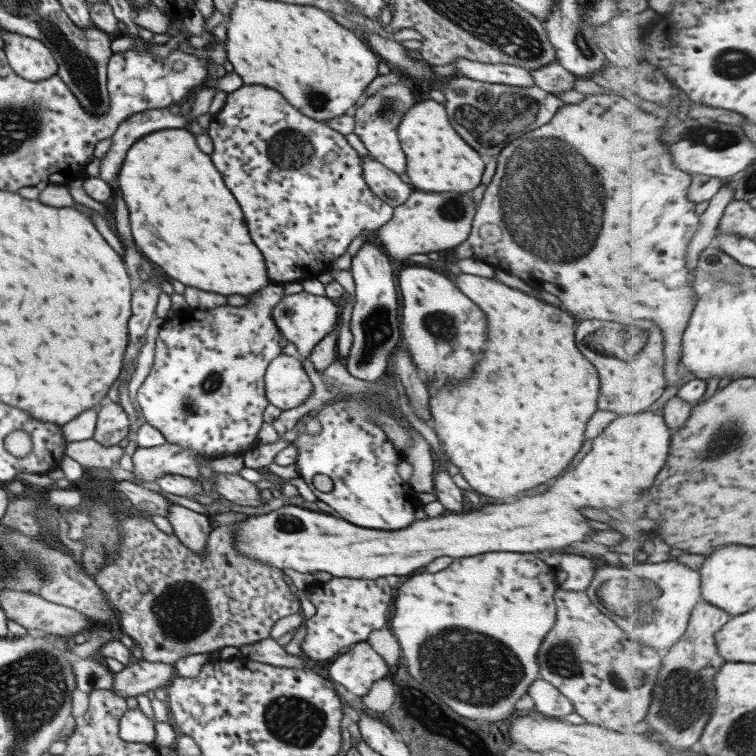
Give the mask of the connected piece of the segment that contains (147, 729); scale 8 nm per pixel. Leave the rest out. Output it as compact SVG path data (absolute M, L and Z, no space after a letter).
M139 707L127 709L119 719L119 738L125 742L151 744L154 740L154 723Z

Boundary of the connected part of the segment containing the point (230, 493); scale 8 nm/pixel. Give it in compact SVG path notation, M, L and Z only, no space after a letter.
M215 473L214 491L235 505L256 507L265 503L259 498L260 490L237 474Z

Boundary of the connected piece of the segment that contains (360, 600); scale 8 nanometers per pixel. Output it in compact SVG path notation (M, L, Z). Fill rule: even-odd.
M331 577L321 584L313 581L305 592L316 612L302 622L305 634L299 643L299 650L304 658L317 662L329 660L339 649L365 641L373 630L385 627L385 616L391 602L391 587L386 577L375 580Z

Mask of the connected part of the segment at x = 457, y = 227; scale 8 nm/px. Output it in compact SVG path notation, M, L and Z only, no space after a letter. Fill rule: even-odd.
M412 190L403 204L393 207L392 217L379 229L373 232L382 249L390 260L403 260L413 254L427 254L427 252L445 251L454 248L466 240L469 234L475 202L471 200L471 192L453 194L453 192L421 192Z

